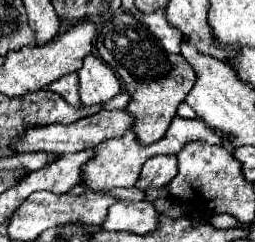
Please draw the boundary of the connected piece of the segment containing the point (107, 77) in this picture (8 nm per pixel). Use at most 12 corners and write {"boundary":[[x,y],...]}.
{"boundary":[[93,53],[79,75],[83,105],[105,103],[121,89]]}

